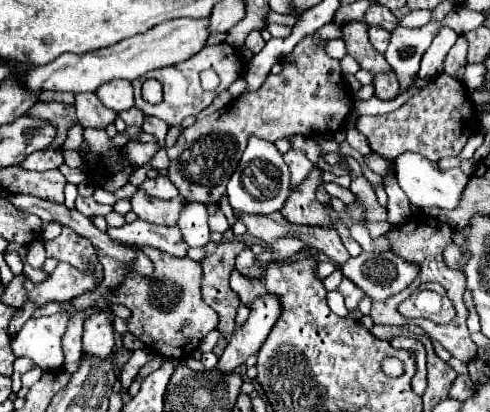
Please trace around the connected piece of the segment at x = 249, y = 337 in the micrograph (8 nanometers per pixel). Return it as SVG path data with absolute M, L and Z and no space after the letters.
M267 293L257 297L249 305L247 321L233 331L231 341L217 363L217 371L231 373L237 365L243 365L249 355L257 353L265 343L269 331L277 323L279 315L281 315L281 305L277 295Z

